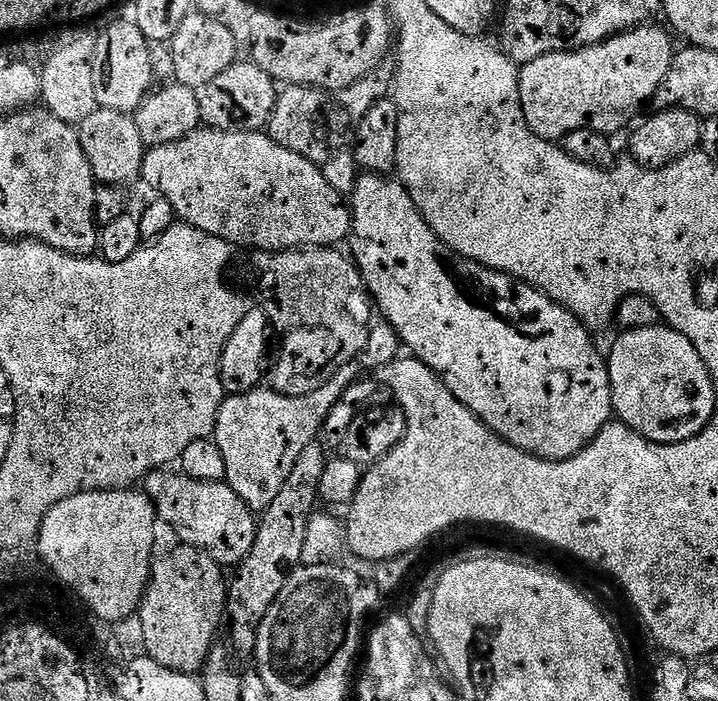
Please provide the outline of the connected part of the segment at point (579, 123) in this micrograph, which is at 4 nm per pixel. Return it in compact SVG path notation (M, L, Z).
M647 22L585 48L547 52L545 56L527 61L520 68L520 97L524 117L533 132L545 138L562 138L570 130L579 128L593 128L605 134L613 134L619 128L626 127L628 119L648 99L651 101L655 97L672 65L673 33L667 27L664 28L659 28L656 22Z

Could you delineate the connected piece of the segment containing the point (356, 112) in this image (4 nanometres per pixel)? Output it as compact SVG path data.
M380 74L366 75L351 88L343 89L344 100L339 100L339 95L323 88L313 88L307 84L294 84L284 91L276 97L274 110L266 121L266 131L282 146L309 158L323 158L336 148L345 147L350 140L350 130L359 125L369 106L386 96Z

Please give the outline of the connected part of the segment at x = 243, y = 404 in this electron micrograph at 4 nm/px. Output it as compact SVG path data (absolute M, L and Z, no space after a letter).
M359 363L343 364L329 375L327 382L320 388L305 396L287 396L281 392L272 391L268 386L253 386L225 395L220 403L214 439L218 450L222 450L222 458L226 458L226 483L246 502L246 506L259 514L274 502L278 490L282 490L282 482L290 478L290 470L294 470L294 462L298 462L298 454L307 444L313 443L321 433L324 419L330 414L334 402L342 398L342 394L361 375Z

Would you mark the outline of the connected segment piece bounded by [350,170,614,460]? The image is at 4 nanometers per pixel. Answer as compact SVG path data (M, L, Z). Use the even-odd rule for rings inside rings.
M365 171L356 179L354 190L350 194L350 211L352 214L352 230L350 233L350 245L352 244L351 259L360 269L360 276L364 280L364 287L368 289L375 307L385 315L387 323L401 338L403 347L418 360L432 367L433 372L447 384L448 389L464 403L475 416L479 416L497 436L521 448L524 452L530 452L534 456L541 456L543 460L565 460L574 454L578 454L592 441L604 427L613 419L612 411L612 387L610 386L610 374L605 353L596 349L592 341L593 333L582 323L568 308L563 308L557 300L552 300L546 293L531 284L509 276L507 272L500 272L497 268L487 268L479 264L477 260L467 260L465 256L448 247L436 231L424 221L424 215L416 209L407 188L399 179L388 174Z

